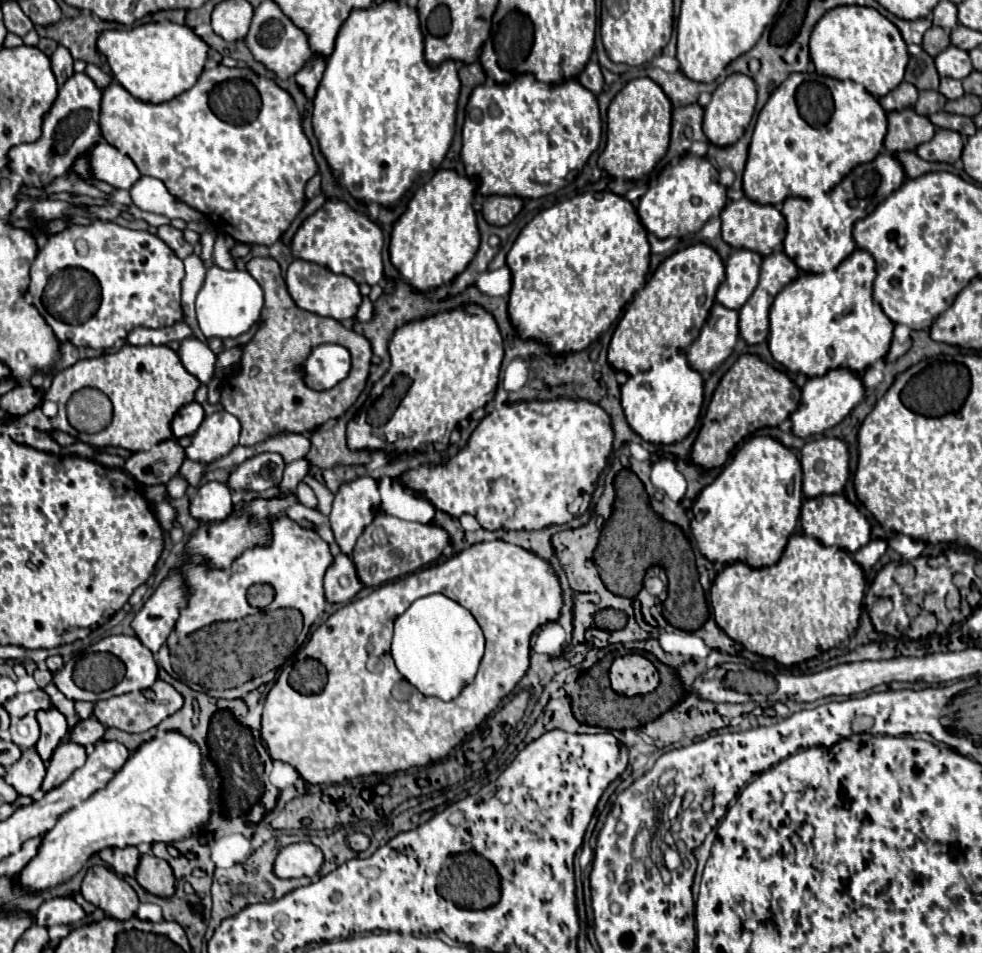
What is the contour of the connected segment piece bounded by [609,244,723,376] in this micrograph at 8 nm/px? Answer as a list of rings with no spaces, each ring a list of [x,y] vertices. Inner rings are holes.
[[[707,244],[689,246],[663,260],[647,284],[627,304],[609,344],[609,364],[633,376],[647,372],[657,360],[665,360],[669,350],[685,352],[707,320],[719,282],[723,282],[723,262]]]

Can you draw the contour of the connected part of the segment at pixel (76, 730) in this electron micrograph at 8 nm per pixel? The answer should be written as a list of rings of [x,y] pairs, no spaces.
[[[87,718],[87,720],[79,720],[71,730],[69,730],[69,740],[81,746],[87,744],[95,744],[97,740],[101,740],[105,734],[105,726],[95,718]]]

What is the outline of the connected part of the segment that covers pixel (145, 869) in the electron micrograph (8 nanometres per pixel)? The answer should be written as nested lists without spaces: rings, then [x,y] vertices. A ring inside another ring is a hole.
[[[141,856],[135,878],[149,894],[169,898],[175,892],[173,870],[157,856]]]

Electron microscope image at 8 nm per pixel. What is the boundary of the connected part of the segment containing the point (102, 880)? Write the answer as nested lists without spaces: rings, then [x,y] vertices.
[[[104,865],[87,870],[81,884],[81,894],[87,902],[101,908],[115,920],[129,920],[131,916],[135,916],[139,906],[135,890],[123,877]]]

